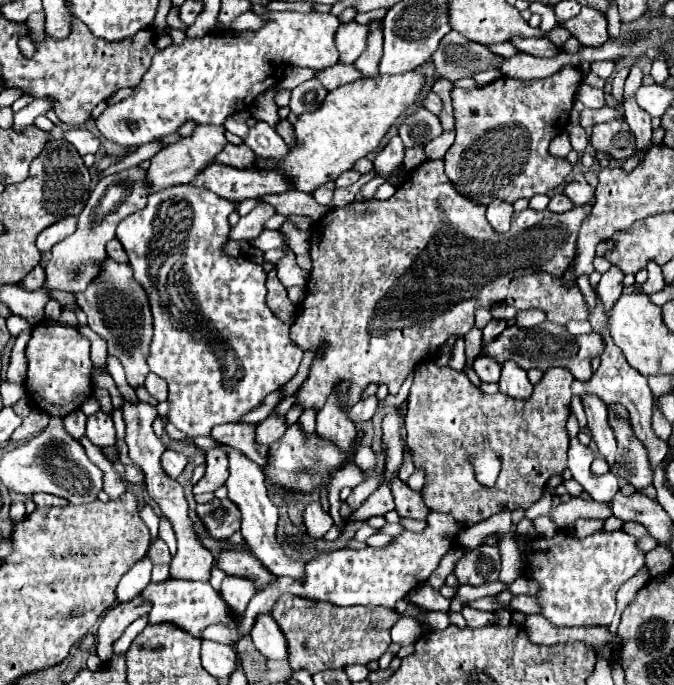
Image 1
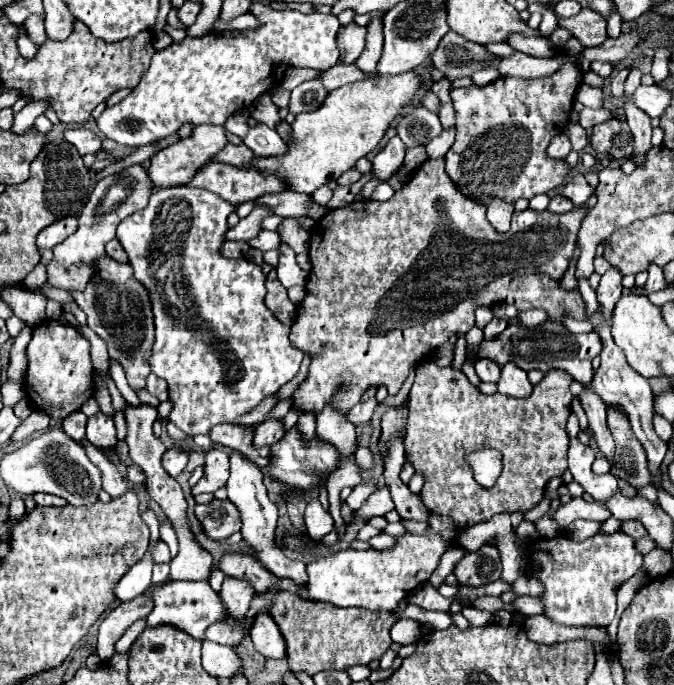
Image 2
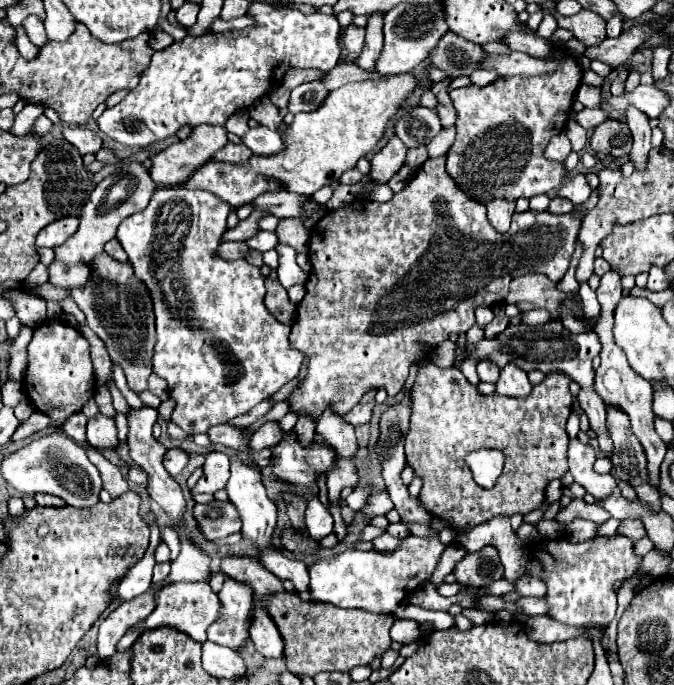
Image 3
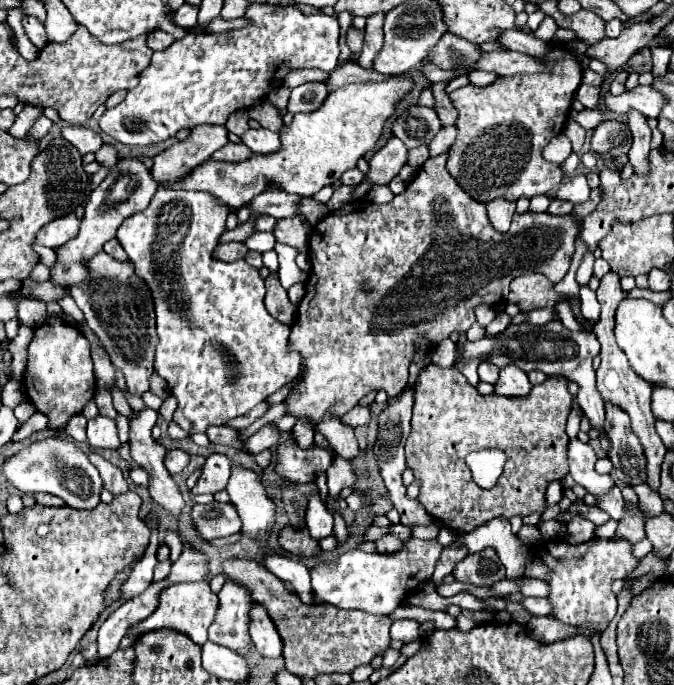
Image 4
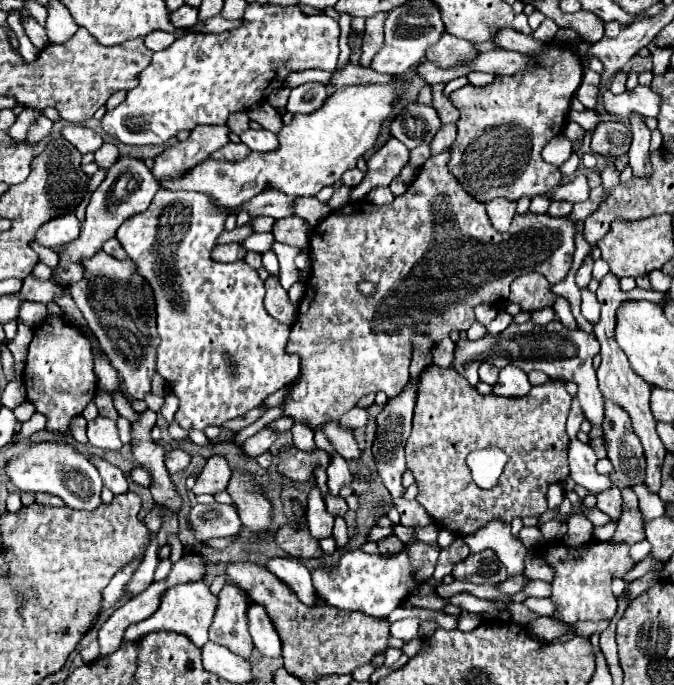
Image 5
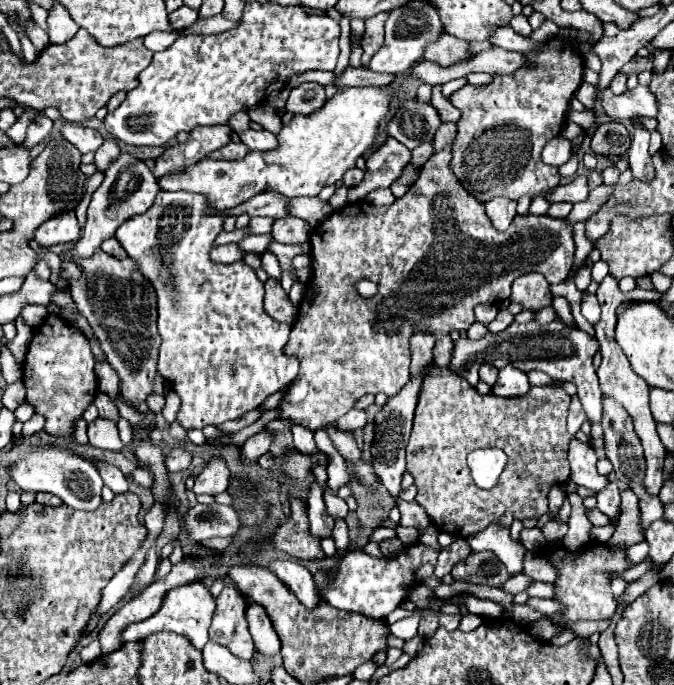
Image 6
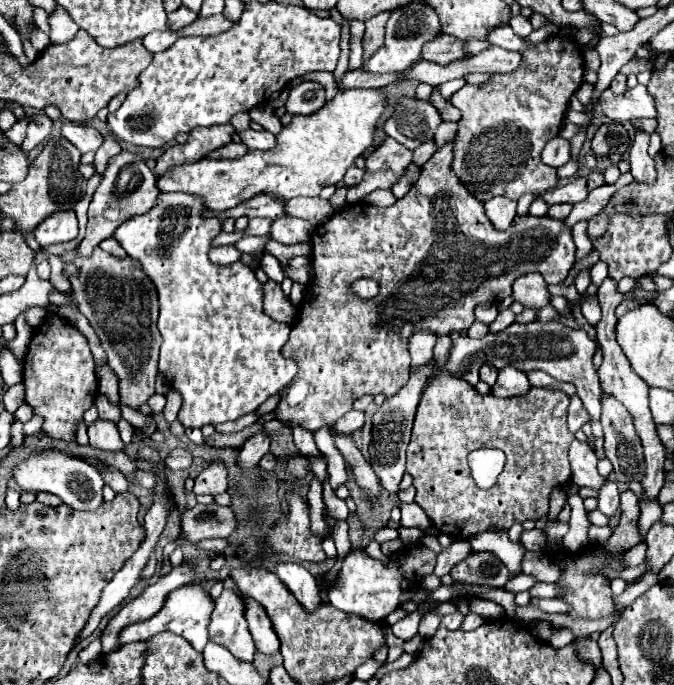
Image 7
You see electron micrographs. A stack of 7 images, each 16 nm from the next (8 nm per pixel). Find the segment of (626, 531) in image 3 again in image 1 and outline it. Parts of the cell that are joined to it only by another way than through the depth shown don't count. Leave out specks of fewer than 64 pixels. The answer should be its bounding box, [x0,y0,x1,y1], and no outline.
[622,520,648,540]

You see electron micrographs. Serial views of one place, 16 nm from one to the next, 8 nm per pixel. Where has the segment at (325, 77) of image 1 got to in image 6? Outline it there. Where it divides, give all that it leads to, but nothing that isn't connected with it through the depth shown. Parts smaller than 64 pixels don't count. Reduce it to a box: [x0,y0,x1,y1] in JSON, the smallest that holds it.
[336,68,398,88]

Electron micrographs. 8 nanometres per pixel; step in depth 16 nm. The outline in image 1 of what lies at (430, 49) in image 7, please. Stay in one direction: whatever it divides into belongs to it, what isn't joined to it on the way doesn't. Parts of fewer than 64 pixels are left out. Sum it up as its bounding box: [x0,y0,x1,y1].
[432,32,502,82]

